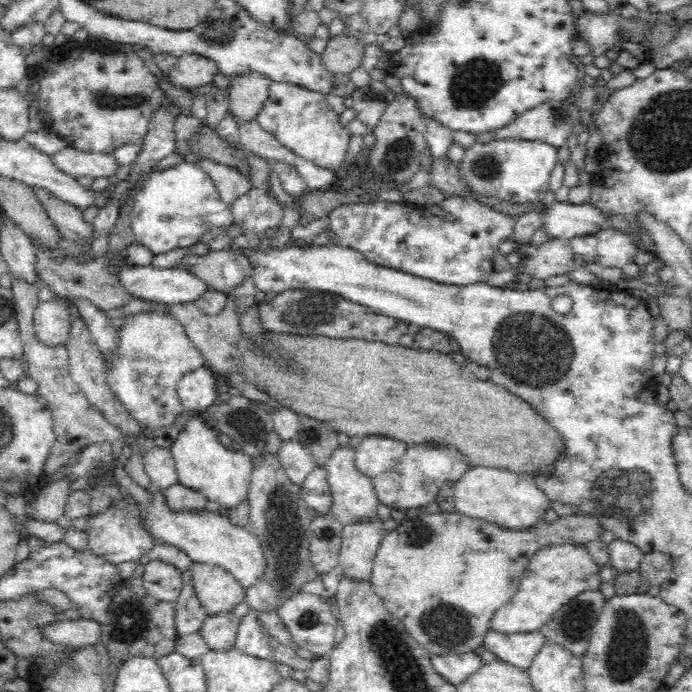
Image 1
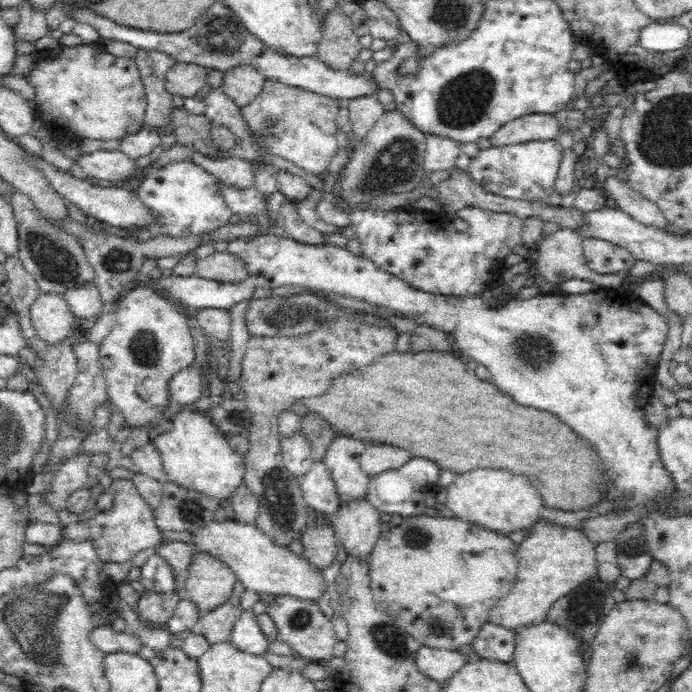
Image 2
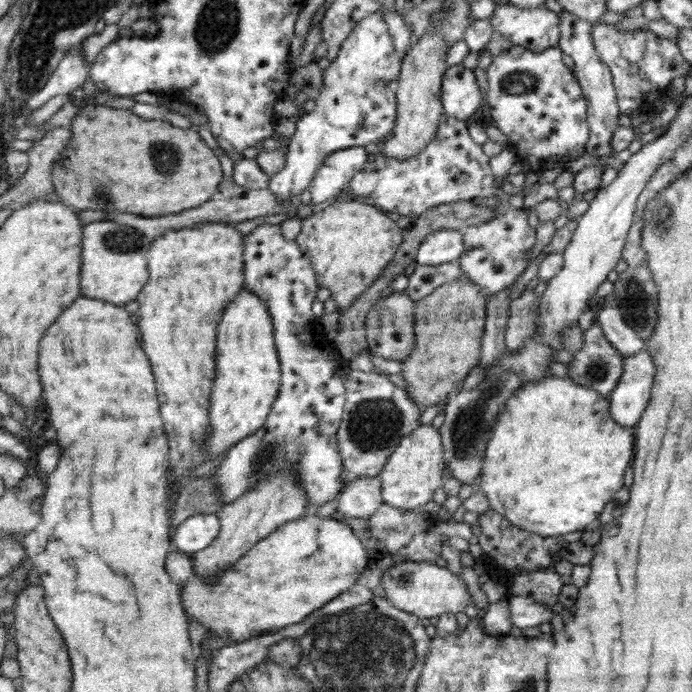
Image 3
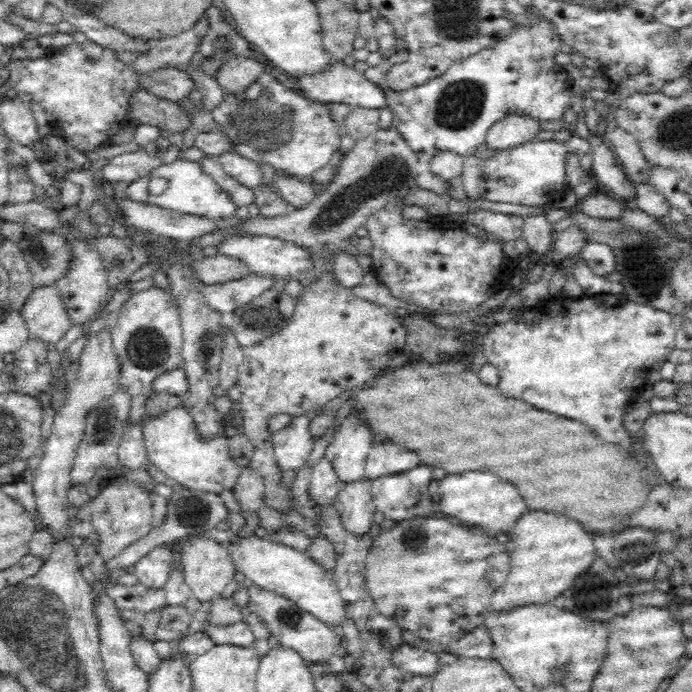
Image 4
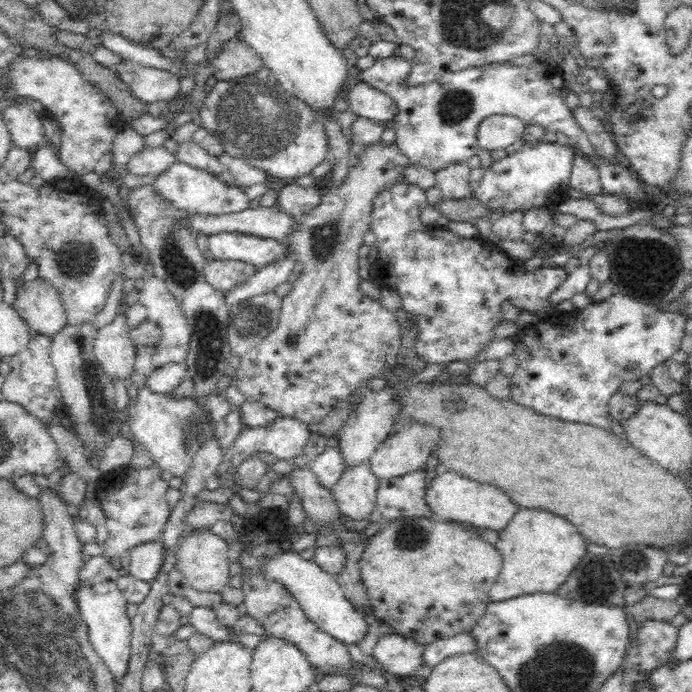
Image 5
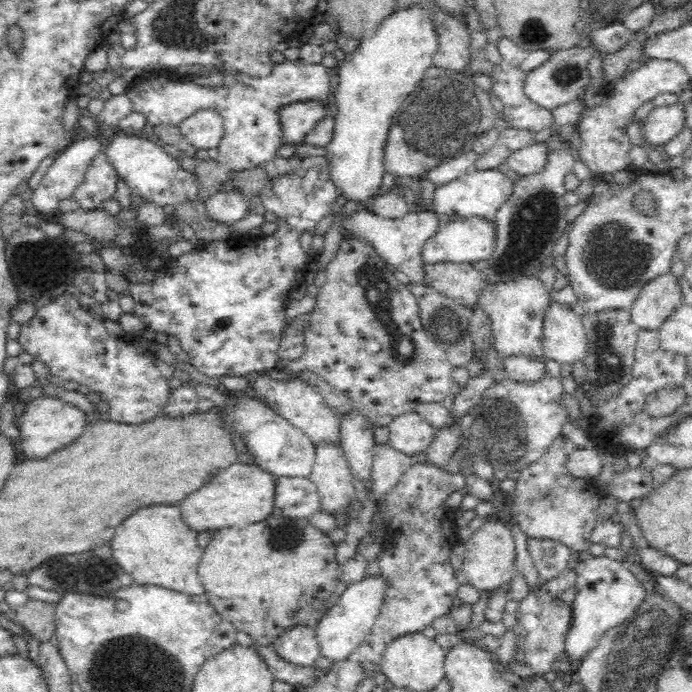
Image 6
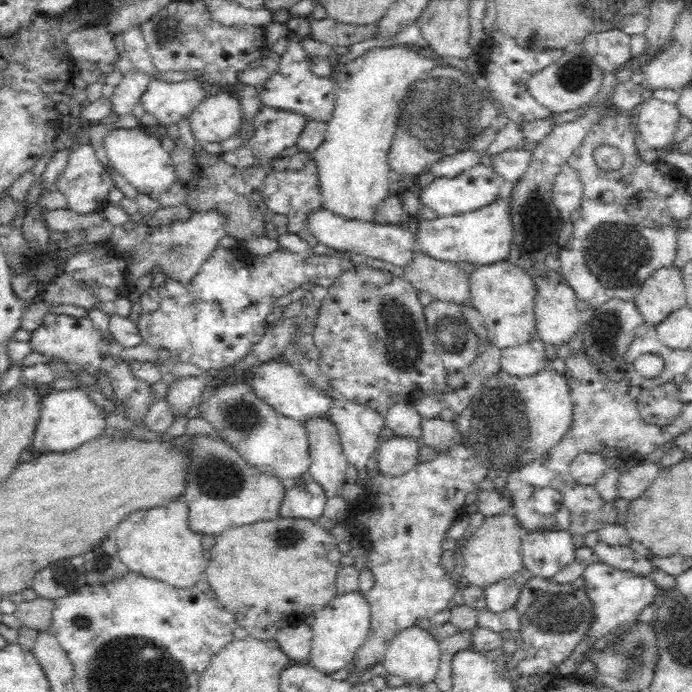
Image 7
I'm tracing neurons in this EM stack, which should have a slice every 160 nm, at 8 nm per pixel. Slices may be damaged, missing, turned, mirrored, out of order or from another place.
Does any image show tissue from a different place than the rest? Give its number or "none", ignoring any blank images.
3

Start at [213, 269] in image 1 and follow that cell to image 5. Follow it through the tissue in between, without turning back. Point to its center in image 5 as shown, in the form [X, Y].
[225, 276]

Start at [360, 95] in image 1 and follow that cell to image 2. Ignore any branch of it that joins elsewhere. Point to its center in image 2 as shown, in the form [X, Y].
[365, 112]

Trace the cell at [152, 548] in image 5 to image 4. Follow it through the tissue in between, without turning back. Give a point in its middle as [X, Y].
[153, 569]

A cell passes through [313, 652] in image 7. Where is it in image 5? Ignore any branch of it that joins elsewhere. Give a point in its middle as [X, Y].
[320, 597]

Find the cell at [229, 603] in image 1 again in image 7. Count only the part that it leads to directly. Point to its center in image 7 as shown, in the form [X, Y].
[494, 553]

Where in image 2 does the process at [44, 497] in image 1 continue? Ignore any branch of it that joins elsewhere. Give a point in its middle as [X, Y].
[73, 474]

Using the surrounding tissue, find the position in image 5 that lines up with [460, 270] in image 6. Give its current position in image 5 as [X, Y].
[231, 270]

